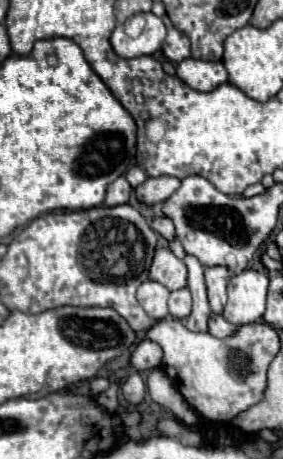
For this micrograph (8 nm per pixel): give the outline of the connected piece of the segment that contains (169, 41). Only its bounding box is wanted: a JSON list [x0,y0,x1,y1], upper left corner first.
[162,28,190,64]

